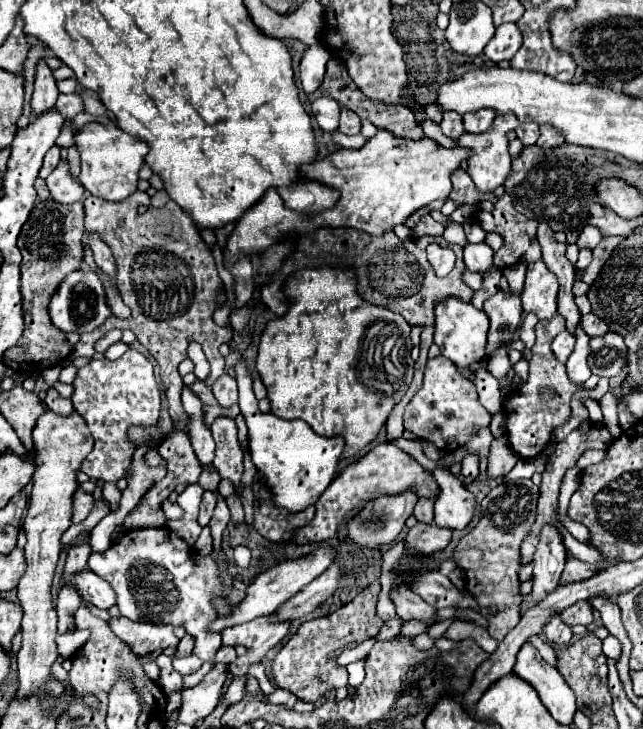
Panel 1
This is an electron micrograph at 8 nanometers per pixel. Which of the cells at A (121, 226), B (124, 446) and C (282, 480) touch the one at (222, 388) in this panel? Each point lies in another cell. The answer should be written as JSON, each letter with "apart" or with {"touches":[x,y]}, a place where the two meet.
{"A":{"touches":[217,378]},"B":"apart","C":{"touches":[237,390]}}

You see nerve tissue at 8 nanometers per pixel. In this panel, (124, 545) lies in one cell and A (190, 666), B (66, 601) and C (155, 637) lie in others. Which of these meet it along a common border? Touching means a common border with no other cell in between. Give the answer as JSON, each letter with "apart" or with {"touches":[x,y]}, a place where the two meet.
{"A":{"touches":[198,657]},"B":{"touches":[77,591]},"C":{"touches":[148,622]}}

